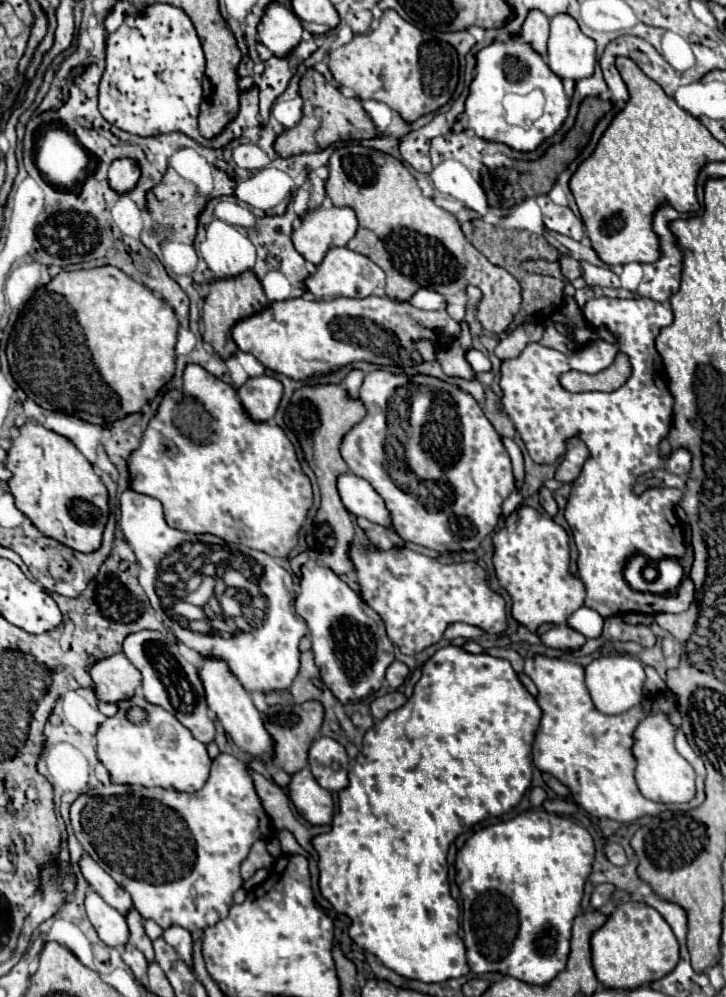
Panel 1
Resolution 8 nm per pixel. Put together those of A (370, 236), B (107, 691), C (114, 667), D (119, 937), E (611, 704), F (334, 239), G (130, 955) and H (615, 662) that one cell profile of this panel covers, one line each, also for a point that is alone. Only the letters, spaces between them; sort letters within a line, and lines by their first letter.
A
B C
D
E H
F
G

